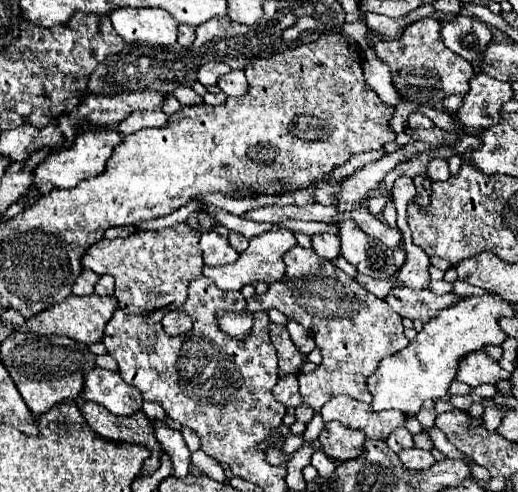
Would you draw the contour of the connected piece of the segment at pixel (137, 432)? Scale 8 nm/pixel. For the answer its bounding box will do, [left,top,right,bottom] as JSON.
[81,402,161,476]

